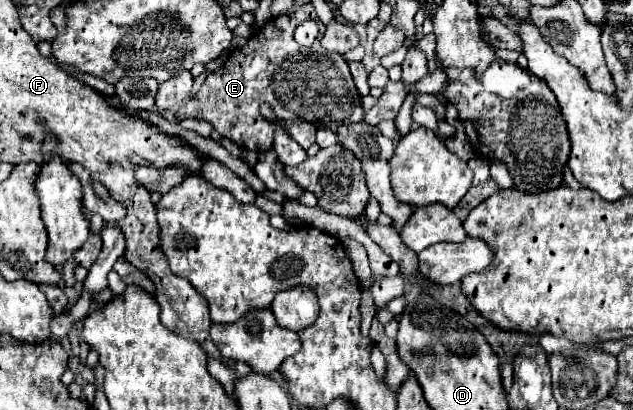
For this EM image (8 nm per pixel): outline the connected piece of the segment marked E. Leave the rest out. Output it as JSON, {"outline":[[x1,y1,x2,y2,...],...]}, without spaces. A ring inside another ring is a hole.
{"outline":[[277,17,252,33,248,43,236,47,218,71,208,73,200,91,178,111,178,119,206,119,222,137,256,153,272,149,278,125,282,125,302,149,308,149,318,129,336,131,340,125,362,121,362,99,352,81,348,63,342,55,322,49,320,39,310,47,298,45,294,41,294,27,298,23,300,19],[262,103,272,105,278,125,260,117,258,109]]}

